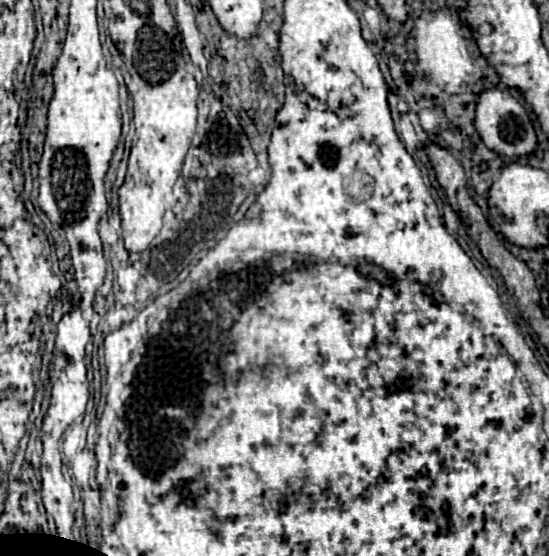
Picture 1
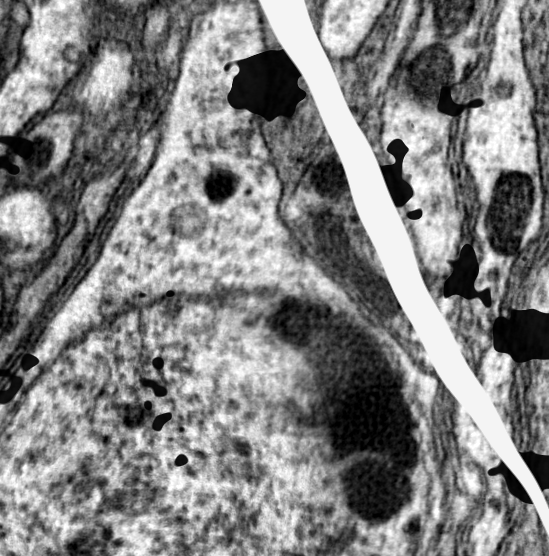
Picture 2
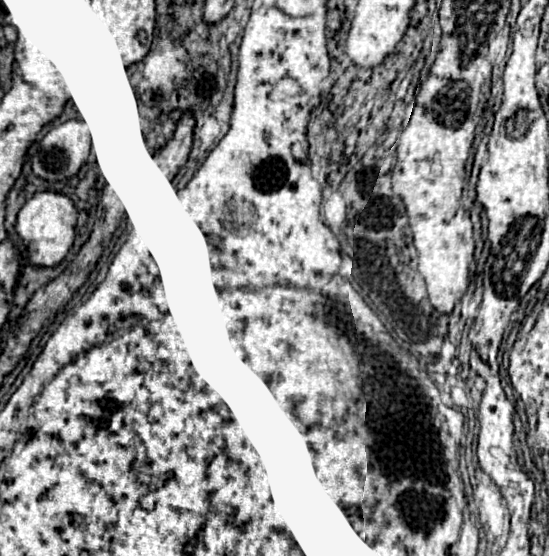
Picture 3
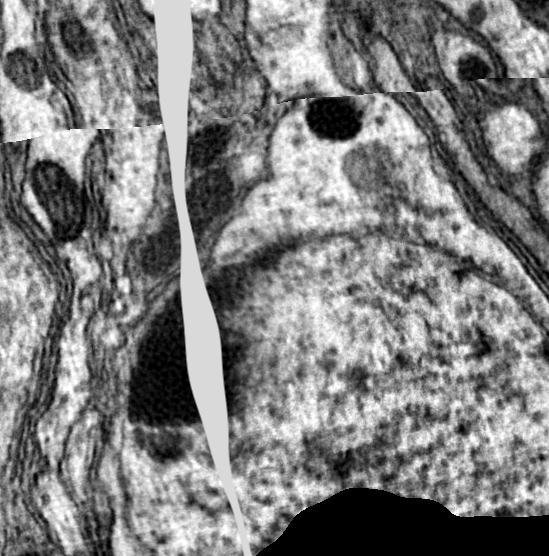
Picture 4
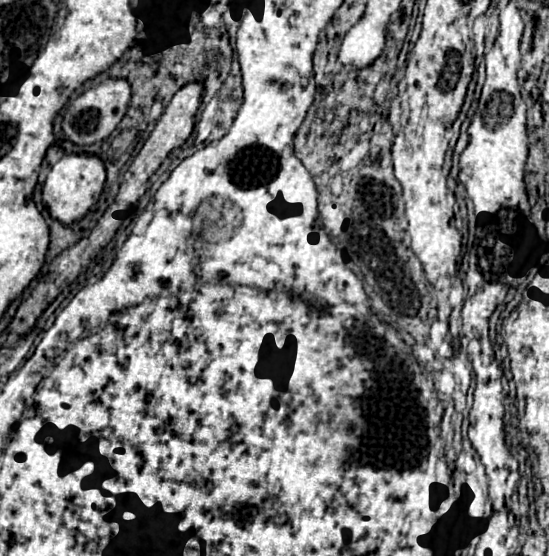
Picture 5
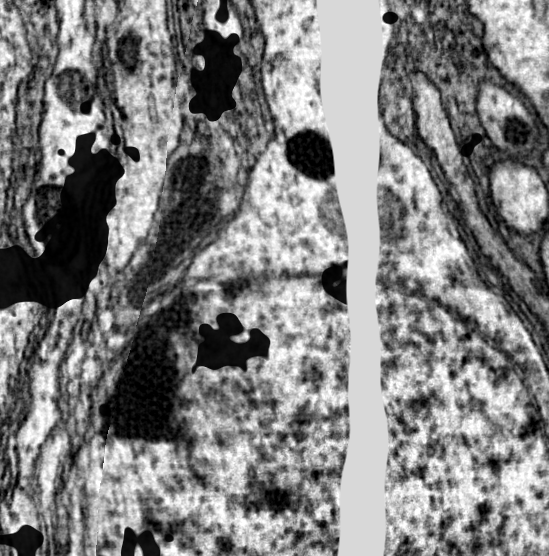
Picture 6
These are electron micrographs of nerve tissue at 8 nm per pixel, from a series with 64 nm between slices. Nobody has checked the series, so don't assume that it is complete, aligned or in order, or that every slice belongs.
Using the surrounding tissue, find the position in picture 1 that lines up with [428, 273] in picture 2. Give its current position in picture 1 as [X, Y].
[146, 246]

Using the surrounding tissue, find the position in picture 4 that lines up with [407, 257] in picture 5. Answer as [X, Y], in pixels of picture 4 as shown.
[159, 211]

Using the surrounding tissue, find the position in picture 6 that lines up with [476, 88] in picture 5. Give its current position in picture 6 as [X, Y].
[98, 72]

